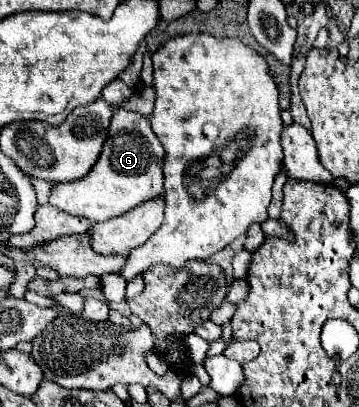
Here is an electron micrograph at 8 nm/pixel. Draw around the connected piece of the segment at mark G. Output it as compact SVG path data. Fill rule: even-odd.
M116 110L108 128L104 150L96 166L82 180L54 184L50 194L50 204L54 204L56 208L68 214L86 216L92 222L102 222L114 216L122 216L142 202L164 196L162 160L164 160L164 150L160 140L152 132L150 120L138 112Z

